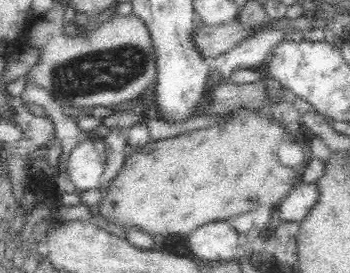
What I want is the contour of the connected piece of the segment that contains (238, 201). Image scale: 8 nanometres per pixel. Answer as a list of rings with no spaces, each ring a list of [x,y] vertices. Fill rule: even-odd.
[[[236,108],[214,125],[181,133],[176,137],[161,139],[146,144],[143,148],[130,150],[120,173],[102,195],[98,205],[98,215],[123,227],[136,227],[149,235],[190,235],[212,221],[229,220],[233,216],[254,211],[264,205],[276,209],[292,192],[303,177],[304,162],[298,167],[285,166],[278,160],[278,148],[283,141],[307,140],[309,135],[304,128],[286,127],[278,122],[267,110]]]

